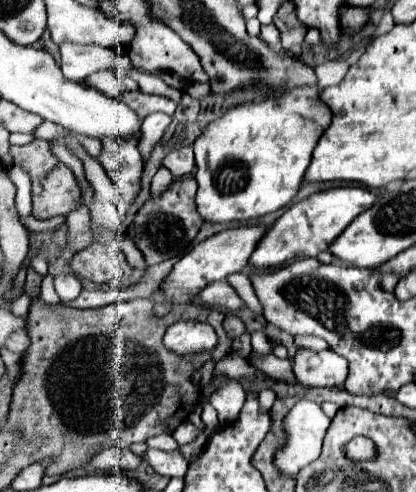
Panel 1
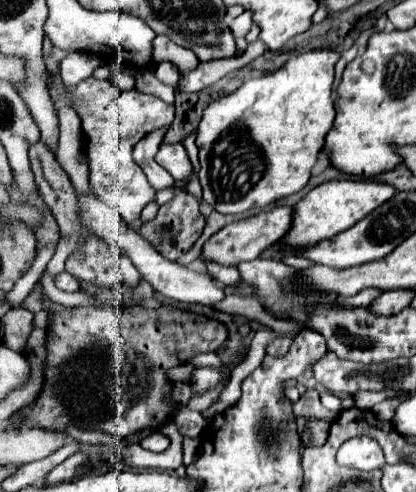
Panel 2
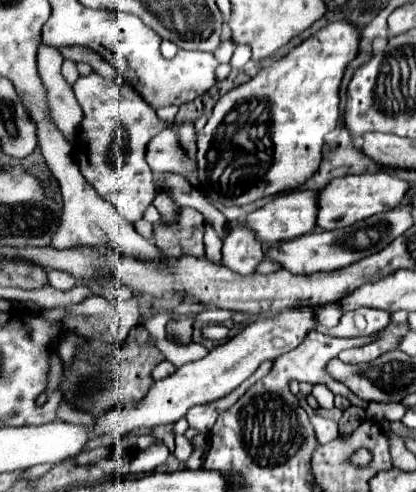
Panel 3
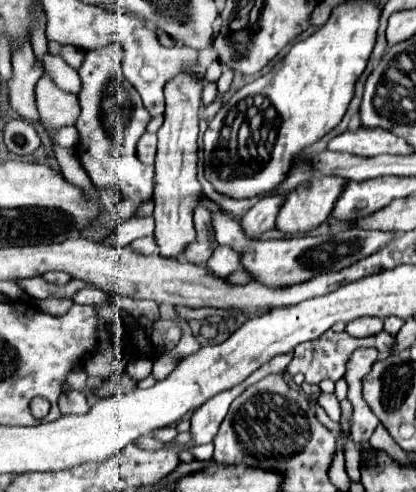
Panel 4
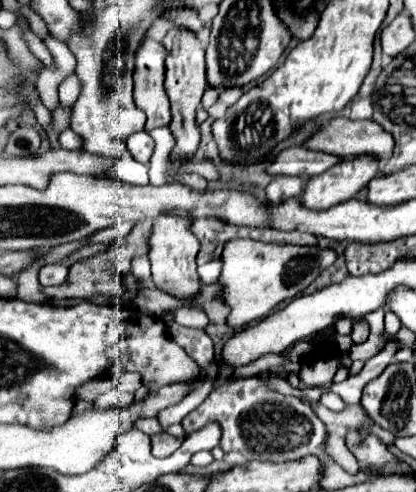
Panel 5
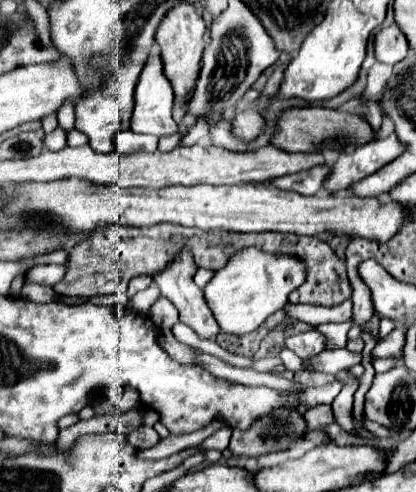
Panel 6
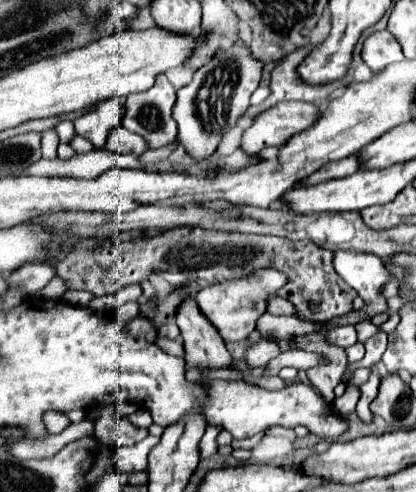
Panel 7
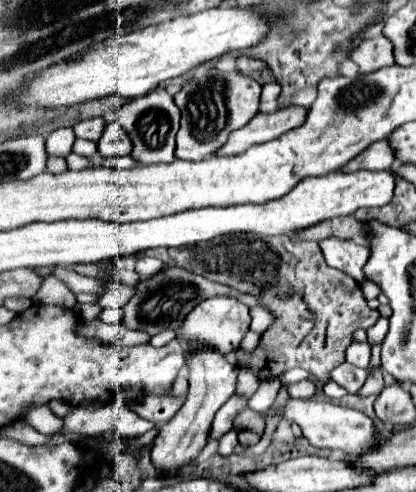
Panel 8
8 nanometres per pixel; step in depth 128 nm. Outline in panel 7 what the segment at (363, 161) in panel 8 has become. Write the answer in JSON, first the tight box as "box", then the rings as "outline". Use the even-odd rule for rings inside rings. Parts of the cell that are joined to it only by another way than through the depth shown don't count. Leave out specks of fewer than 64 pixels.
{"box":[306,154,360,186],"outline":[[[360,154],[342,158],[338,162],[328,162],[318,172],[314,172],[310,178],[306,178],[306,184],[310,186],[310,184],[316,184],[316,182],[332,180],[332,178],[344,178],[344,176],[358,172],[358,168],[360,168]]]}

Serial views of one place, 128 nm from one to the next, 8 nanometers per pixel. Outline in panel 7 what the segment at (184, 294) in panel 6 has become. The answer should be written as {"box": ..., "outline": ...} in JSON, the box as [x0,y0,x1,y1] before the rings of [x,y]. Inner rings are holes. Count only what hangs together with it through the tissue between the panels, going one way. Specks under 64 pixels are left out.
{"box":[176,298,232,370],"outline":[[[190,298],[176,314],[176,324],[182,332],[186,368],[218,370],[232,366],[232,356],[226,350],[222,336],[196,308],[194,298]]]}

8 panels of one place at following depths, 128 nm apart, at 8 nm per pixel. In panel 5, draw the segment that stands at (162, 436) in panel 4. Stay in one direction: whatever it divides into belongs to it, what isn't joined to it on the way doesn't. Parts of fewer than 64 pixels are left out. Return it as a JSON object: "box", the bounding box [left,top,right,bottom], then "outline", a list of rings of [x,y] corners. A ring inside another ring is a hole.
{"box":[134,418,162,434],"outline":[[[138,418],[134,422],[134,428],[146,432],[146,434],[156,434],[156,432],[162,432],[162,426],[158,424],[156,418]]]}

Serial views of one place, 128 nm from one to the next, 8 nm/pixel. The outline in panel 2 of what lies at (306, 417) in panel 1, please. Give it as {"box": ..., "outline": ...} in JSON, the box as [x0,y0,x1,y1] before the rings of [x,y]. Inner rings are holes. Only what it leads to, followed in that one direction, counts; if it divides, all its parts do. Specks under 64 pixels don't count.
{"box":[308,418,330,446],"outline":[[[308,418],[308,426],[312,430],[312,444],[314,446],[322,446],[326,442],[326,432],[330,428],[328,422],[324,420],[316,420],[316,418]]]}

